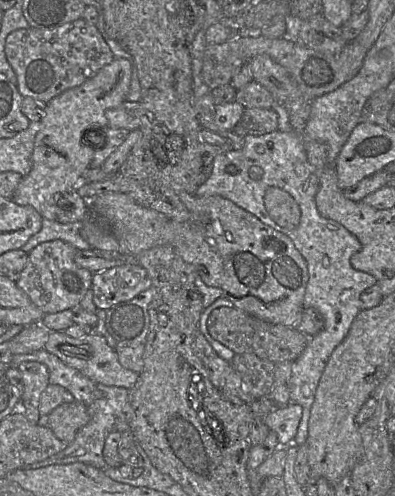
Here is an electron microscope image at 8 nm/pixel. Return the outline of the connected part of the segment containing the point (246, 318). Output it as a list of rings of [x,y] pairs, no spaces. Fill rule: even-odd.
[[[236,307],[214,309],[207,319],[210,335],[235,354],[254,353],[274,364],[295,361],[307,346],[308,337],[294,326],[276,325],[256,318]]]

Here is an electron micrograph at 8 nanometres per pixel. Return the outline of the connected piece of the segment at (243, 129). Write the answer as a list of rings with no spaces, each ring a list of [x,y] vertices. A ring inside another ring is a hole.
[[[244,108],[233,131],[240,136],[263,135],[277,130],[278,121],[278,113],[273,108]]]

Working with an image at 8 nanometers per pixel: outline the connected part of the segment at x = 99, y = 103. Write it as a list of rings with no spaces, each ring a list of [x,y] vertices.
[[[114,57],[112,62],[103,66],[92,78],[77,87],[67,89],[45,104],[32,150],[31,169],[18,184],[12,197],[14,202],[32,206],[42,218],[57,220],[58,197],[77,188],[94,156],[96,149],[88,146],[88,138],[99,137],[100,133],[93,129],[87,130],[108,127],[106,111],[127,100],[131,75],[130,61],[123,57]]]

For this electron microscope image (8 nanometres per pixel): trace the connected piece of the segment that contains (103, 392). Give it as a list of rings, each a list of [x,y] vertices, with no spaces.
[[[46,349],[37,350],[28,354],[13,355],[10,365],[18,367],[23,362],[36,361],[47,366],[49,370],[49,384],[57,384],[67,389],[76,401],[86,405],[89,414],[89,422],[76,434],[75,439],[67,444],[64,450],[56,453],[45,460],[36,462],[27,468],[42,468],[49,465],[64,465],[75,462],[83,462],[99,469],[108,467],[103,458],[103,449],[107,436],[114,431],[121,434],[123,431],[131,431],[130,424],[123,415],[123,407],[128,402],[128,391],[124,387],[106,386],[95,382],[83,375],[79,370],[68,366],[56,355]]]

